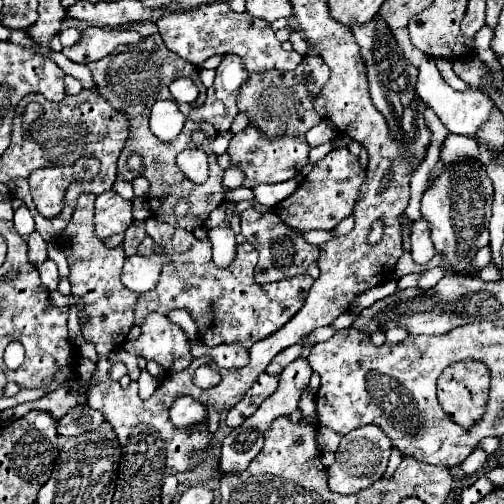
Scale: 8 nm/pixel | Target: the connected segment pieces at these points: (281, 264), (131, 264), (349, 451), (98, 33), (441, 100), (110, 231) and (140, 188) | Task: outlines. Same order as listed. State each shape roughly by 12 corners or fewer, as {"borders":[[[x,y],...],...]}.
{"borders":[[[242,211],[258,285],[320,275],[320,247],[274,211]],[[160,245],[150,255],[132,255],[122,283],[138,293],[154,289],[170,255]],[[374,425],[342,437],[328,487],[350,495],[378,481],[392,443]],[[88,27],[62,53],[76,63],[106,57],[138,43],[132,29]],[[426,57],[416,93],[450,133],[474,137],[492,101],[454,91]],[[104,191],[94,201],[94,235],[108,239],[132,225],[132,203]],[[144,175],[132,179],[136,197],[146,197],[150,183]]]}

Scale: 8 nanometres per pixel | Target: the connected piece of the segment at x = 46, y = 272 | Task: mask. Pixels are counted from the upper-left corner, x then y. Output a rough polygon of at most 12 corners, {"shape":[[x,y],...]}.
{"shape":[[52,259],[38,267],[50,291],[58,285],[58,269]]}

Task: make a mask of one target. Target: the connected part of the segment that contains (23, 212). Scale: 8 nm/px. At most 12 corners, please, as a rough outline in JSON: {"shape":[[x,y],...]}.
{"shape":[[26,205],[14,211],[14,227],[22,237],[34,231]]}

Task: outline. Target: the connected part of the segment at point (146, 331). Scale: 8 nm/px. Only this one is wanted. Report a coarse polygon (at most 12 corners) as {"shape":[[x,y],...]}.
{"shape":[[148,313],[142,335],[124,349],[164,371],[194,359],[186,333],[160,313]]}

